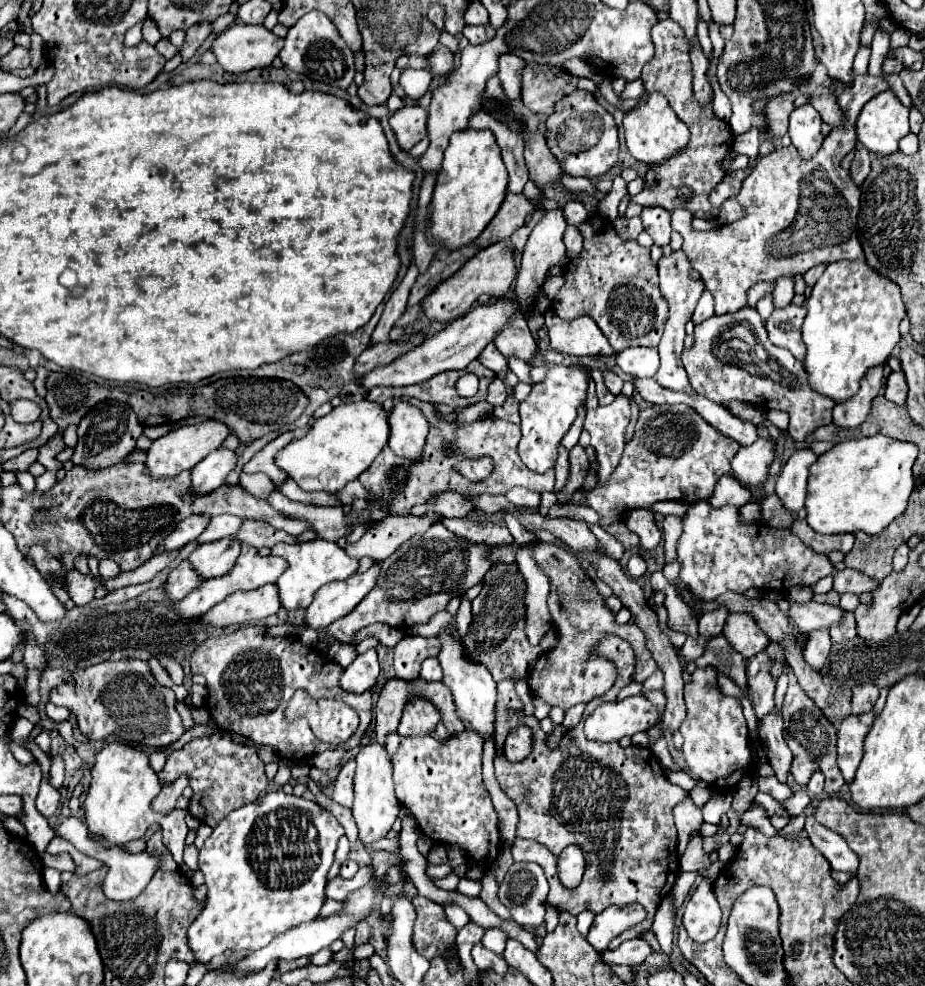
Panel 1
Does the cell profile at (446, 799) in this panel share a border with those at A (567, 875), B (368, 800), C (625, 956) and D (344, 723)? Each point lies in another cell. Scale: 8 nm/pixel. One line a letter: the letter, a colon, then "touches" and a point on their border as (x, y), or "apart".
A: apart
B: touches (393, 783)
C: apart
D: apart

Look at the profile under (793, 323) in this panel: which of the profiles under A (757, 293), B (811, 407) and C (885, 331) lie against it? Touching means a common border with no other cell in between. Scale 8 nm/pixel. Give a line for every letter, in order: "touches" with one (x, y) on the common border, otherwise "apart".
A: apart
B: touches (780, 346)
C: touches (801, 332)

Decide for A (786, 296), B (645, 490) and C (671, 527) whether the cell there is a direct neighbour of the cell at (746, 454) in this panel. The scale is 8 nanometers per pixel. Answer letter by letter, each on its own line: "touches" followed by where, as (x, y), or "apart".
A: apart
B: touches (732, 460)
C: apart

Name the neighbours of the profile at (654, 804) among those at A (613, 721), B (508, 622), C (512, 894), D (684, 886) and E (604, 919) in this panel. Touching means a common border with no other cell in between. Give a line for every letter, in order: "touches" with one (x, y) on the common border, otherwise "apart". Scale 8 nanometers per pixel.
A: touches (584, 721)
B: touches (505, 679)
C: touches (542, 871)
D: touches (675, 881)
E: touches (632, 926)

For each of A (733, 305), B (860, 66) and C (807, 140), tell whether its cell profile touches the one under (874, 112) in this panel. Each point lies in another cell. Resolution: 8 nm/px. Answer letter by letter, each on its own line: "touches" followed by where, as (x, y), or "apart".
A: touches (860, 112)
B: apart
C: apart

